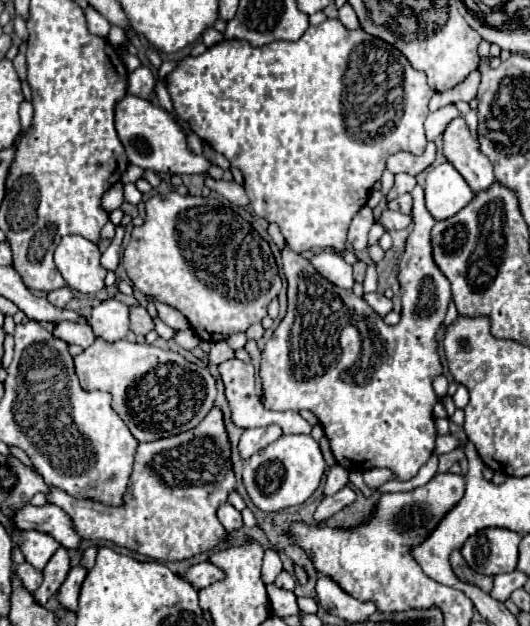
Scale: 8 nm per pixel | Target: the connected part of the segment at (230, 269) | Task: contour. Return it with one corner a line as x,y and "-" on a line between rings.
170,192
166,196
152,196
148,202
146,202
146,220
142,226
134,228
132,230
132,238
130,238
130,244
126,246
124,250
124,256
122,256
122,264
124,264
124,270
128,274
128,278
132,280
132,284
146,296
156,296
160,302
168,304
168,306
174,306
178,308
190,322
192,330
198,334
198,338
206,340
206,342
218,342
218,340
226,340
228,336
236,334
236,332
246,332
252,324
258,324
262,322
262,318
268,314
268,304
278,296
280,288
282,288
282,280
278,276
278,266
276,266
276,260
274,260
274,254
268,246
268,242
252,228
250,222
246,222
240,214
236,214
232,208
226,208
222,206
214,196
208,196
208,198
194,198
194,196
180,196
178,192

